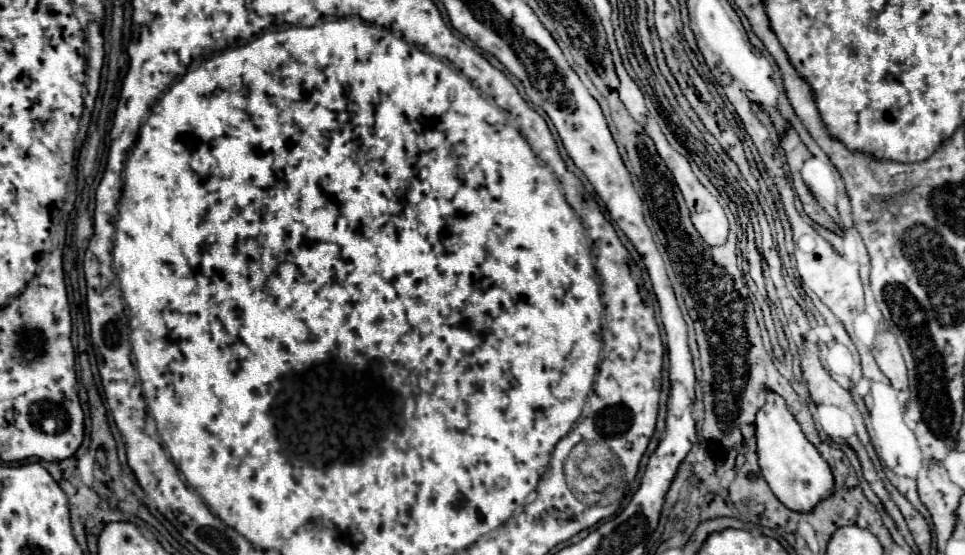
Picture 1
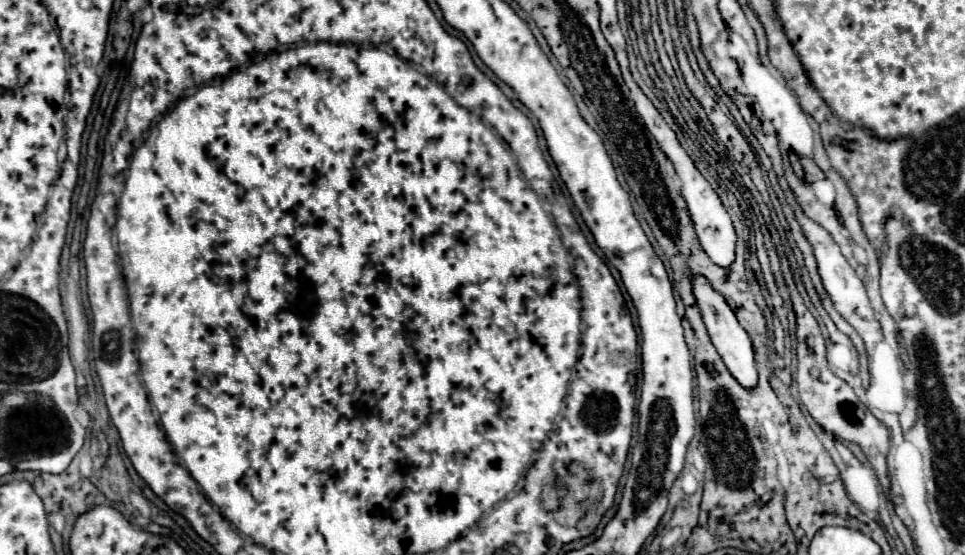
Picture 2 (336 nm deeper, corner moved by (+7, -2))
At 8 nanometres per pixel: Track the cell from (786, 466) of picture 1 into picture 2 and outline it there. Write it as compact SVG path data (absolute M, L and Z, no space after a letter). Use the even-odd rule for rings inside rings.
M695 277L693 279L693 293L697 297L697 303L703 311L703 321L707 325L707 331L711 335L711 341L717 349L717 353L721 355L721 359L725 361L727 369L731 371L731 375L745 387L745 389L753 389L757 387L757 369L755 369L755 357L753 357L753 347L751 347L751 339L745 333L745 329L737 323L737 317L733 315L733 311L729 309L729 305L725 303L725 299L715 293L711 289L711 285L703 279L703 277Z

